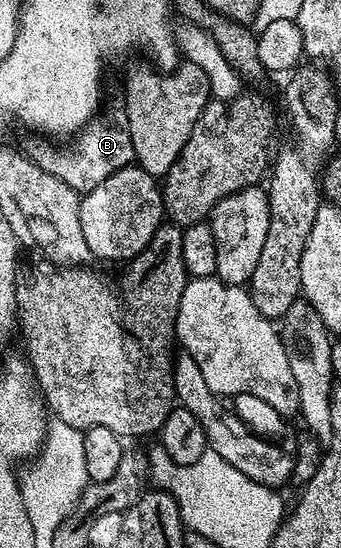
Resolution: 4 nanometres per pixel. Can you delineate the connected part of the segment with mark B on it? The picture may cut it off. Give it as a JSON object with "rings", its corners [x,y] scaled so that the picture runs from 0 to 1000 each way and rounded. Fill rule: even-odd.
{"rings":[[[340,192],[317,204],[302,204],[305,217],[276,214],[191,268],[126,268],[117,261],[94,261],[76,268],[85,290],[114,305],[135,308],[147,323],[170,323],[170,330],[194,330],[205,345],[238,352],[276,345],[276,338],[299,338],[323,316],[346,316],[346,308],[390,303],[399,281],[393,257],[381,257],[375,215],[361,193]],[[214,259],[214,261],[211,261]]]}

